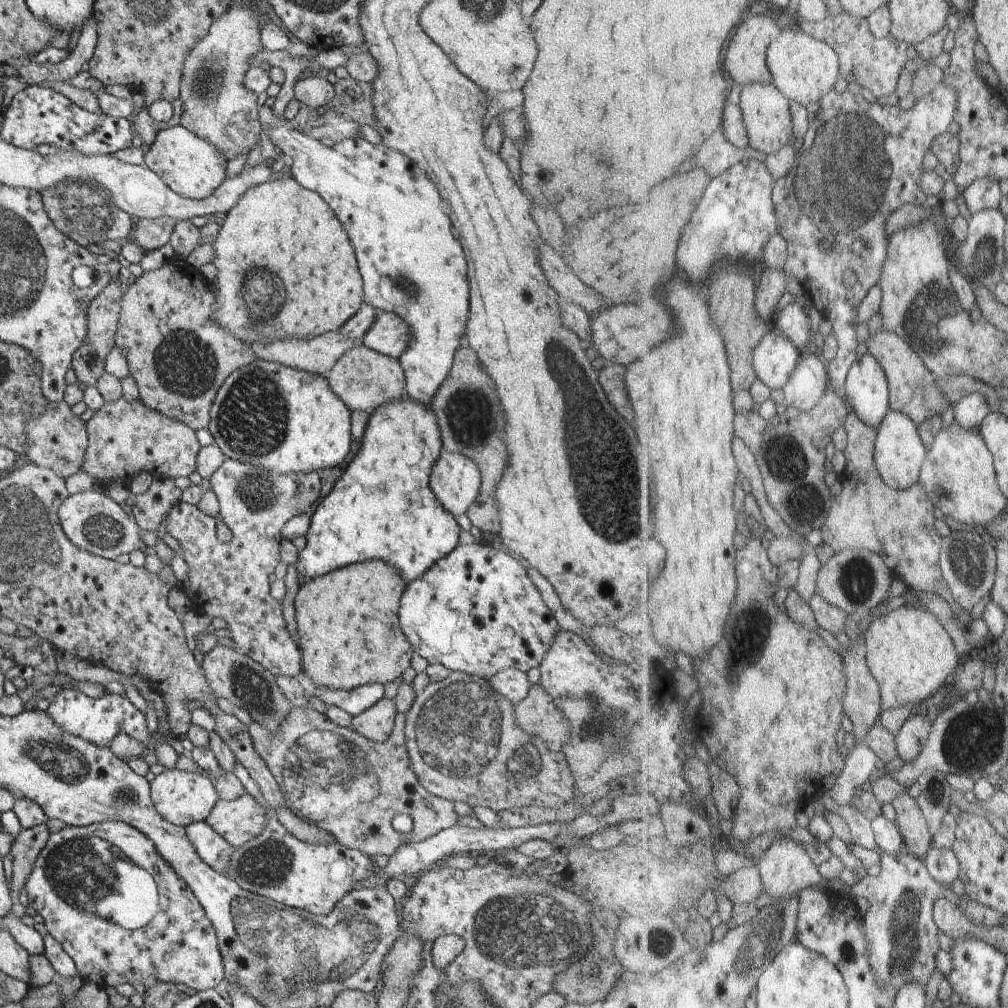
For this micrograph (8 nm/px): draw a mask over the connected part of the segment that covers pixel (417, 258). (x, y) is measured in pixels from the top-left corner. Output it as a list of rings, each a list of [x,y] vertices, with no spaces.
[[[266,105],[259,107],[258,118],[279,157],[289,162],[288,168],[296,182],[317,192],[348,232],[356,248],[358,268],[363,278],[364,302],[378,311],[399,316],[407,324],[412,337],[408,350],[398,358],[406,376],[407,396],[425,405],[430,404],[450,372],[456,351],[464,344],[469,319],[467,262],[460,241],[452,232],[452,222],[443,208],[438,189],[405,154],[386,148],[382,143],[352,137],[326,146],[300,132],[293,121],[279,117]]]

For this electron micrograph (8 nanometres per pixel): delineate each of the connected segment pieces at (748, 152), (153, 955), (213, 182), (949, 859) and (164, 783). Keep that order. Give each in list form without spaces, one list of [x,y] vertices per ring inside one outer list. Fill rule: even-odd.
[[[716,134],[700,152],[700,164],[707,168],[715,177],[723,175],[733,166],[744,161],[758,159],[766,162],[767,154],[752,145],[740,148],[732,141],[727,141],[726,136]]]
[[[104,821],[103,823],[92,823],[85,827],[66,825],[58,833],[51,834],[46,846],[37,856],[24,887],[27,890],[30,906],[44,918],[47,932],[62,945],[66,954],[72,958],[77,968],[77,974],[86,983],[96,982],[102,988],[107,986],[114,988],[117,984],[138,982],[138,984],[143,984],[146,990],[158,982],[176,983],[186,984],[188,988],[194,988],[197,991],[214,989],[224,984],[225,968],[216,931],[210,920],[207,919],[200,902],[188,888],[188,885],[178,876],[172,865],[159,855],[155,844],[143,832],[124,821]]]
[[[181,124],[160,129],[155,136],[155,141],[145,152],[144,166],[148,167],[154,174],[157,174],[176,194],[185,199],[203,199],[210,196],[215,188],[226,178],[225,170],[228,160],[216,147],[200,137],[197,137]]]
[[[934,844],[924,860],[929,864],[933,875],[943,883],[952,885],[961,878],[963,864],[955,847],[940,847]]]
[[[176,767],[155,776],[151,782],[151,799],[153,806],[168,822],[187,827],[190,823],[205,821],[219,796],[208,775]]]

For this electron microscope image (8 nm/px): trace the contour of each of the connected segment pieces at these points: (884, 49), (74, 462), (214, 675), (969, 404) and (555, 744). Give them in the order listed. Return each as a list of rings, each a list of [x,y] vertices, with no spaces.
[[[845,10],[842,14],[828,17],[820,24],[814,22],[802,22],[806,32],[816,36],[818,40],[826,41],[840,54],[841,77],[848,83],[852,80],[862,82],[864,86],[871,89],[874,94],[881,98],[898,92],[902,75],[905,73],[910,60],[910,48],[914,46],[906,41],[901,41],[894,35],[879,39],[871,29],[869,17],[859,17]]]
[[[49,401],[42,416],[29,421],[25,428],[28,458],[34,464],[49,468],[65,479],[81,470],[89,443],[87,426],[80,417],[72,414],[70,408],[66,401]]]
[[[217,645],[203,656],[201,668],[209,687],[217,697],[227,698],[233,704],[248,710],[252,720],[269,728],[269,731],[275,731],[292,708],[290,701],[278,686],[275,676],[236,649]]]
[[[974,393],[955,406],[955,420],[968,430],[982,430],[985,420],[993,413],[986,395]]]
[[[539,683],[531,684],[529,696],[514,705],[515,719],[526,734],[538,735],[557,753],[570,740],[570,723],[554,704],[553,696]]]

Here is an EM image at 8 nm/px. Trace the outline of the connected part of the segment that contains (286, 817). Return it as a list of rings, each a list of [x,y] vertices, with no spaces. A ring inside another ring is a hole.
[[[286,806],[276,809],[275,813],[280,824],[282,824],[290,834],[293,834],[302,842],[322,846],[337,842],[334,835],[320,828],[317,823],[311,823],[310,821],[305,821],[303,818],[296,816]]]

